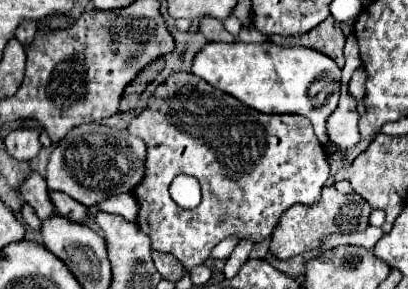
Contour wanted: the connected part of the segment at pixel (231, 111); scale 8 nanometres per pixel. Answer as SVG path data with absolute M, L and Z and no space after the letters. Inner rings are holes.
M173 73L167 83L159 85L149 107L131 121L129 133L147 143L147 175L135 189L141 205L137 225L153 241L155 251L175 255L185 269L201 265L211 249L225 237L261 243L269 239L279 223L279 217L293 205L315 205L321 199L321 189L329 177L329 163L319 145L311 121L301 115L265 115L235 97L211 87L193 73ZM179 175L193 175L201 183L203 201L195 209L181 209L169 195L171 181Z

